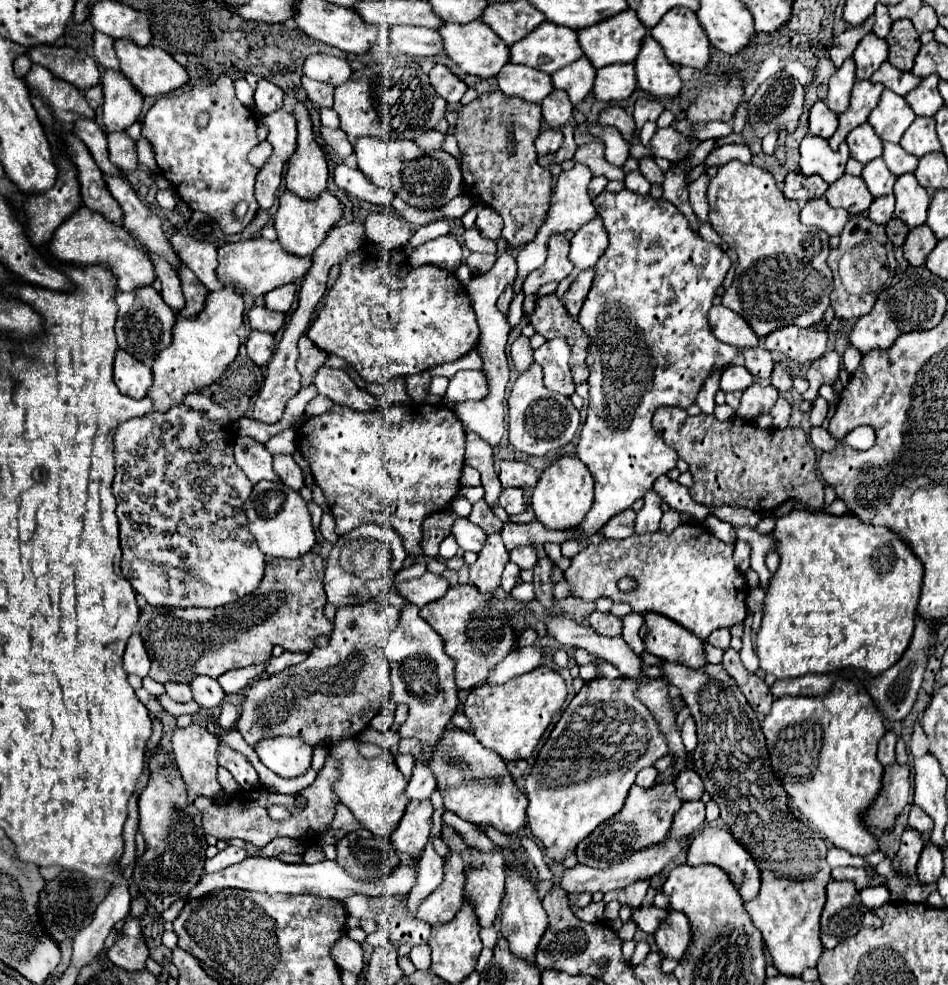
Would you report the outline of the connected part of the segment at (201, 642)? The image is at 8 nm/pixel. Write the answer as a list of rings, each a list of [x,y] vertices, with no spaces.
[[[307,552],[297,560],[271,560],[265,576],[251,596],[221,608],[157,608],[145,606],[139,616],[139,636],[151,658],[149,676],[155,682],[189,684],[199,674],[217,678],[233,668],[265,662],[275,644],[285,650],[313,650],[315,636],[331,634],[333,624],[325,618],[323,558]]]

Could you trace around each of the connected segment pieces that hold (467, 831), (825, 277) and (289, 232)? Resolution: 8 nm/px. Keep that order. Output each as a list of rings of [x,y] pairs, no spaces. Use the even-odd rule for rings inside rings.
[[[445,812],[445,814],[443,814],[443,820],[445,820],[447,826],[453,826],[453,828],[463,836],[465,844],[475,844],[475,846],[483,848],[483,852],[489,852],[491,848],[493,848],[493,850],[497,848],[481,830],[477,830],[475,824],[469,824],[469,822],[461,820],[459,816],[455,816],[455,814],[451,814],[451,812]]]
[[[729,162],[719,168],[717,176],[711,178],[707,186],[709,200],[709,224],[713,230],[733,248],[739,256],[731,284],[721,296],[721,304],[731,308],[735,314],[743,316],[751,330],[763,338],[775,328],[795,324],[801,328],[817,324],[825,310],[829,308],[829,294],[833,290],[833,276],[827,266],[829,256],[829,236],[821,228],[811,228],[799,222],[799,206],[795,200],[787,200],[783,192],[777,190],[771,172],[743,162]]]
[[[329,190],[319,196],[319,200],[299,200],[299,196],[291,196],[291,192],[283,192],[279,196],[279,210],[275,214],[275,230],[283,248],[295,256],[311,256],[317,246],[325,240],[327,232],[341,220],[343,208],[337,196]]]

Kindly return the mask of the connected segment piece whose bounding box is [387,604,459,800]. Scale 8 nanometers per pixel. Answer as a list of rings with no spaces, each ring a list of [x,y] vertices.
[[[407,604],[407,608],[403,608],[399,628],[391,634],[389,644],[391,644],[389,654],[393,654],[387,658],[391,662],[391,680],[393,680],[391,700],[409,706],[409,716],[399,728],[399,732],[401,736],[419,738],[423,744],[423,752],[421,756],[417,756],[413,776],[407,786],[407,796],[421,800],[429,798],[437,786],[431,768],[427,768],[427,760],[431,760],[431,752],[435,752],[439,736],[443,736],[451,716],[457,712],[459,688],[453,680],[453,660],[447,656],[443,648],[443,638],[419,616],[417,606]]]

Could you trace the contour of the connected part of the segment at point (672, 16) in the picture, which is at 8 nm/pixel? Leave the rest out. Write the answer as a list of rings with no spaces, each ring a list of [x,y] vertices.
[[[673,8],[669,10],[661,22],[657,26],[651,28],[651,36],[663,46],[665,50],[665,56],[671,64],[675,66],[691,66],[691,68],[697,68],[697,70],[703,70],[709,60],[711,60],[711,42],[707,40],[707,34],[703,32],[695,12],[687,10],[687,8]]]

